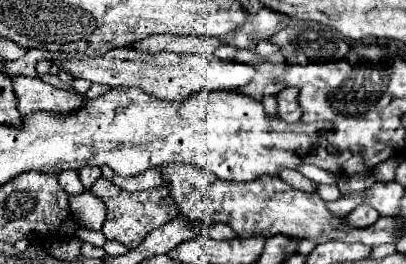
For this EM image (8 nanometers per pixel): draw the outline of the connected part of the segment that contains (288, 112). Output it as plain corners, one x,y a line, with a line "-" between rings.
287,86
281,94
279,94
279,118
285,122
297,122
303,114
301,106
299,106
299,86

